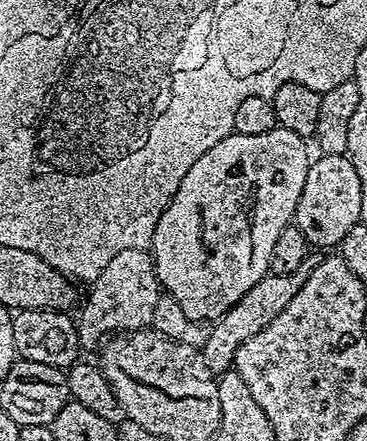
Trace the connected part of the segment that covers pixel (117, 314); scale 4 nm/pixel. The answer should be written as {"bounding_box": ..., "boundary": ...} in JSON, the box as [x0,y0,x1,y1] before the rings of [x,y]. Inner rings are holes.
{"bounding_box":[77,249,161,350],"boundary":[[[147,249],[121,251],[121,255],[113,255],[109,263],[102,265],[98,273],[99,278],[96,279],[83,310],[77,313],[79,343],[84,350],[93,348],[95,344],[98,346],[112,335],[148,328],[153,319],[154,307],[161,296],[155,263]]]}

